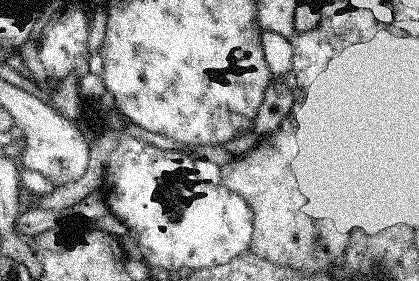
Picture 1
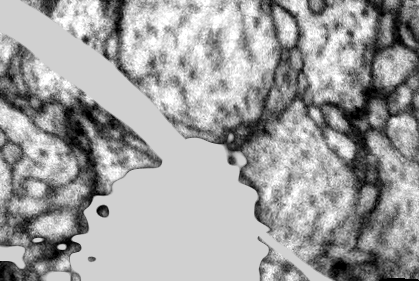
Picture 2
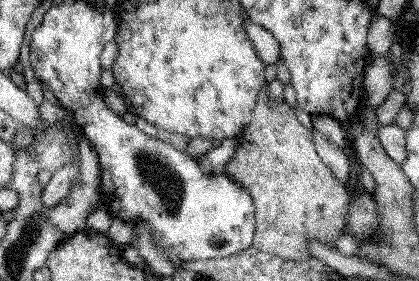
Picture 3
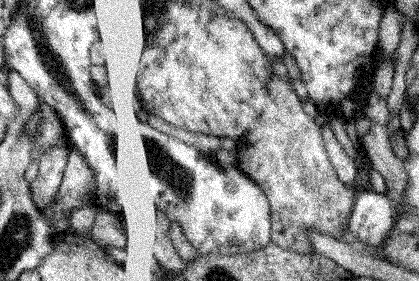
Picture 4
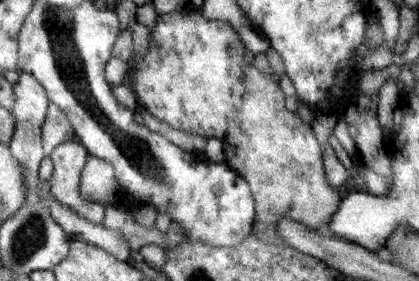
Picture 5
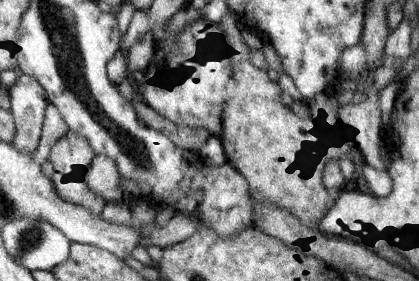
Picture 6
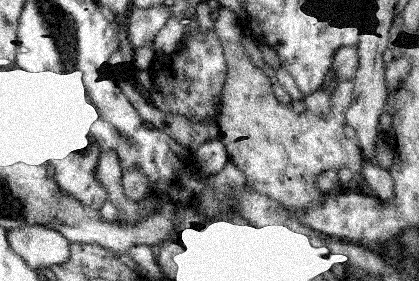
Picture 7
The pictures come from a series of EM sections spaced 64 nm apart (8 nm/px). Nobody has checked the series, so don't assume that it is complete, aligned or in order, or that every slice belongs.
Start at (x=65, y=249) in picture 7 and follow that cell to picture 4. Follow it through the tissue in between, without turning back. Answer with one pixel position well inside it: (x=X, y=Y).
(x=20, y=237)

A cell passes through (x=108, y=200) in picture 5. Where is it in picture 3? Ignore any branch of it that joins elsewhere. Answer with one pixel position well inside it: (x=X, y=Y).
(x=70, y=216)

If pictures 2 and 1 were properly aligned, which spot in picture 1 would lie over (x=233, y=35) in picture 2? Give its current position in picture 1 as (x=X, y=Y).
(x=216, y=59)

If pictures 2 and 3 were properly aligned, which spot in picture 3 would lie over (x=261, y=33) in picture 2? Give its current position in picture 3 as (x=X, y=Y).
(x=244, y=57)

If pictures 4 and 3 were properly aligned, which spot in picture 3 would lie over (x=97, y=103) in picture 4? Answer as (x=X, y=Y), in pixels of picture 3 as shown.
(x=105, y=103)

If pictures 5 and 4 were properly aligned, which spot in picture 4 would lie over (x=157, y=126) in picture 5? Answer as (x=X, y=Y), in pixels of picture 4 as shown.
(x=166, y=125)

